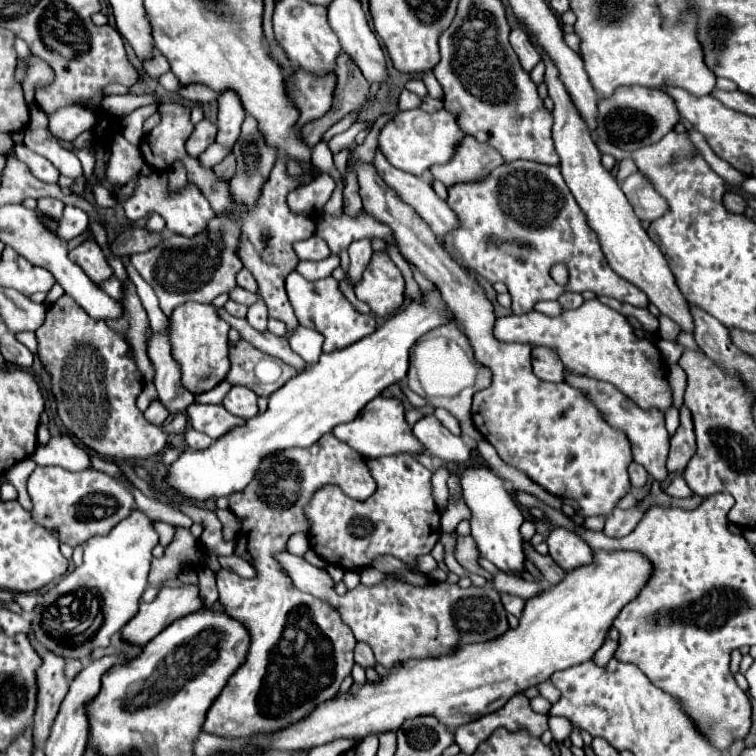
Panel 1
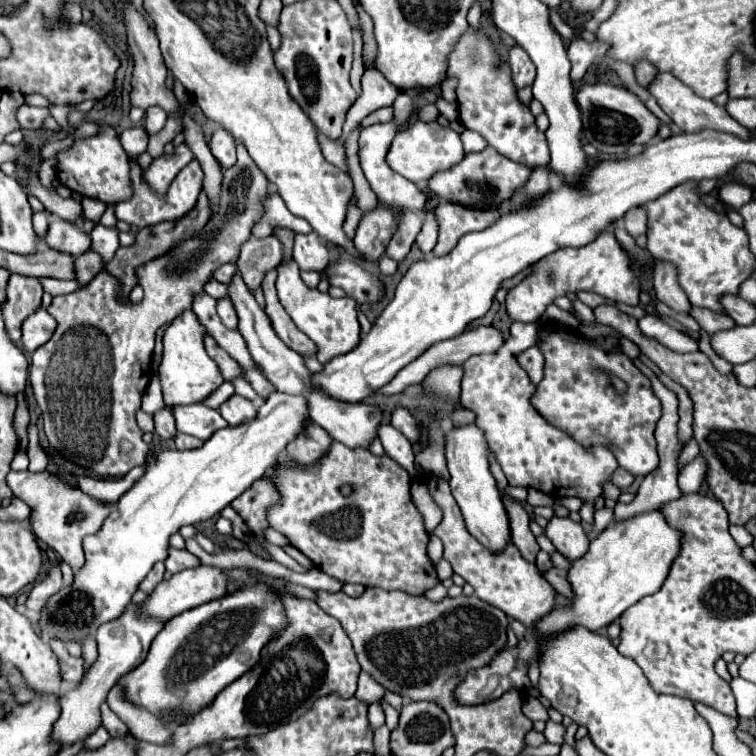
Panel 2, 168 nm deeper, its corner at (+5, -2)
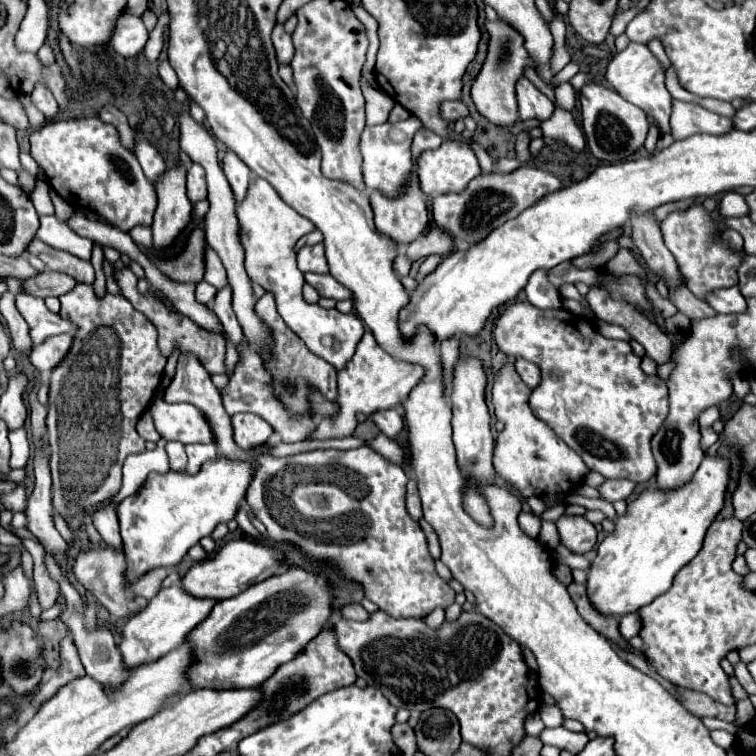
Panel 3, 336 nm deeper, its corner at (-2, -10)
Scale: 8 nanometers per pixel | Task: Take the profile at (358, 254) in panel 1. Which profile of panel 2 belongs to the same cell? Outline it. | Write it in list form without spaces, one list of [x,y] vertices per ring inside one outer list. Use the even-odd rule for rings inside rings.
[[[379,205],[363,217],[353,239],[355,251],[363,261],[377,261],[385,253],[385,247],[395,233],[395,223],[397,213],[387,205]]]

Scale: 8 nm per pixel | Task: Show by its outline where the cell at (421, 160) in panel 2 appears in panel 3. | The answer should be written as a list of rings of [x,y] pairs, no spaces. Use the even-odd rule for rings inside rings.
[[[458,139],[452,143],[444,141],[434,151],[424,151],[422,157],[418,159],[416,171],[418,171],[420,187],[428,197],[438,197],[438,195],[446,195],[446,193],[462,193],[472,179],[482,175],[482,169],[478,165],[474,151],[470,149],[470,145],[466,141],[458,141]]]

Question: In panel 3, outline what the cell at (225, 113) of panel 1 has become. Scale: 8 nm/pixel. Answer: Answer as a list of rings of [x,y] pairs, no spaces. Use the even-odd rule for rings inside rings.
[[[232,151],[226,153],[224,161],[222,161],[222,171],[232,187],[232,193],[236,195],[236,203],[242,203],[250,185],[250,169],[246,167],[246,163],[242,163],[238,159],[238,155],[234,155]]]

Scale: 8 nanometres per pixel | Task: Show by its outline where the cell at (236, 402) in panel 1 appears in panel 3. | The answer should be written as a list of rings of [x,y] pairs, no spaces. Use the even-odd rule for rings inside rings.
[[[238,413],[232,417],[234,427],[234,441],[240,449],[258,449],[264,447],[270,437],[274,435],[274,429],[258,415],[254,413]]]

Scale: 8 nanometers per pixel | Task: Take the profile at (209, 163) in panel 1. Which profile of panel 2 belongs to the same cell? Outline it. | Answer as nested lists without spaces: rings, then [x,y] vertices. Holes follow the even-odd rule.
[[[129,159],[129,167],[131,167],[131,193],[133,195],[131,195],[131,199],[127,199],[115,207],[115,215],[117,215],[117,219],[129,223],[131,227],[141,229],[141,227],[157,225],[161,221],[179,221],[195,207],[197,197],[203,189],[203,169],[199,167],[199,163],[195,159],[179,171],[179,175],[173,179],[173,183],[167,189],[167,195],[155,195],[155,191],[151,191],[151,187],[147,187],[143,183],[143,171],[141,171],[139,163]]]

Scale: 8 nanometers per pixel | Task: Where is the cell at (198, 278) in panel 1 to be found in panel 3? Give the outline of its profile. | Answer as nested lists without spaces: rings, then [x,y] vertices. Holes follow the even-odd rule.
[[[78,285],[58,299],[62,303],[60,317],[74,321],[78,329],[70,353],[50,377],[50,409],[46,425],[52,471],[52,507],[68,523],[70,531],[78,533],[82,529],[82,523],[76,523],[78,509],[90,509],[110,501],[122,485],[124,459],[144,451],[144,439],[136,433],[136,421],[152,403],[150,399],[162,381],[166,359],[156,345],[156,327],[136,311],[124,295],[106,293],[98,299],[92,285]]]

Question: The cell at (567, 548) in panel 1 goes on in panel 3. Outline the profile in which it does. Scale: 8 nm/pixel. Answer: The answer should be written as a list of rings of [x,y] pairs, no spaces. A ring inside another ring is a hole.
[[[562,515],[558,521],[562,545],[574,553],[588,553],[596,545],[596,529],[580,515]]]

